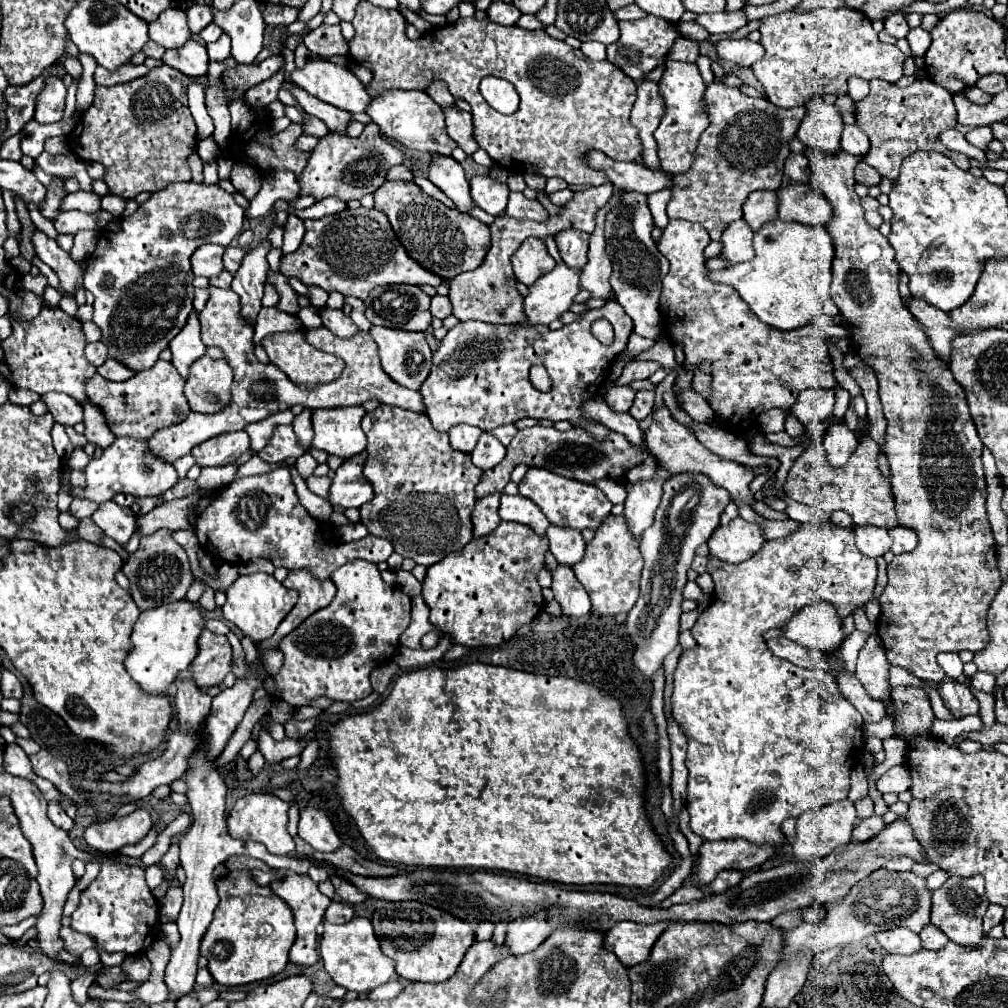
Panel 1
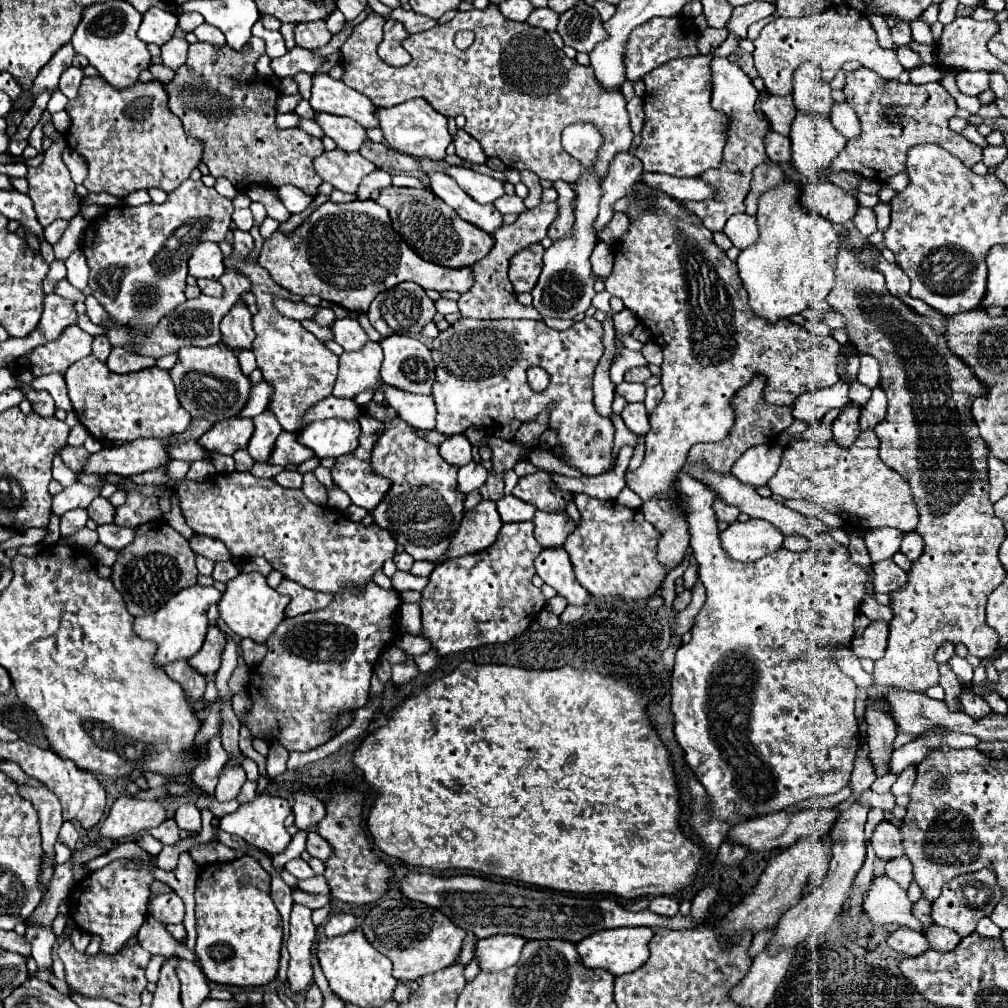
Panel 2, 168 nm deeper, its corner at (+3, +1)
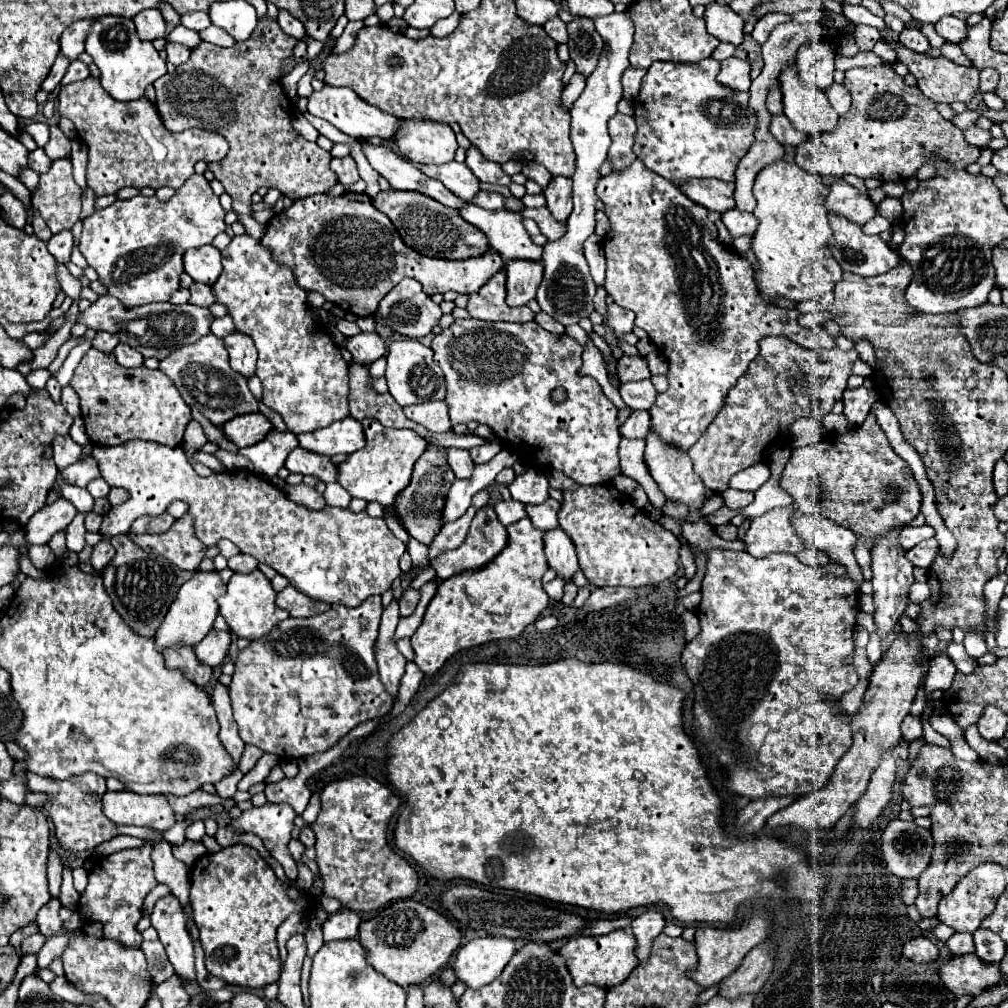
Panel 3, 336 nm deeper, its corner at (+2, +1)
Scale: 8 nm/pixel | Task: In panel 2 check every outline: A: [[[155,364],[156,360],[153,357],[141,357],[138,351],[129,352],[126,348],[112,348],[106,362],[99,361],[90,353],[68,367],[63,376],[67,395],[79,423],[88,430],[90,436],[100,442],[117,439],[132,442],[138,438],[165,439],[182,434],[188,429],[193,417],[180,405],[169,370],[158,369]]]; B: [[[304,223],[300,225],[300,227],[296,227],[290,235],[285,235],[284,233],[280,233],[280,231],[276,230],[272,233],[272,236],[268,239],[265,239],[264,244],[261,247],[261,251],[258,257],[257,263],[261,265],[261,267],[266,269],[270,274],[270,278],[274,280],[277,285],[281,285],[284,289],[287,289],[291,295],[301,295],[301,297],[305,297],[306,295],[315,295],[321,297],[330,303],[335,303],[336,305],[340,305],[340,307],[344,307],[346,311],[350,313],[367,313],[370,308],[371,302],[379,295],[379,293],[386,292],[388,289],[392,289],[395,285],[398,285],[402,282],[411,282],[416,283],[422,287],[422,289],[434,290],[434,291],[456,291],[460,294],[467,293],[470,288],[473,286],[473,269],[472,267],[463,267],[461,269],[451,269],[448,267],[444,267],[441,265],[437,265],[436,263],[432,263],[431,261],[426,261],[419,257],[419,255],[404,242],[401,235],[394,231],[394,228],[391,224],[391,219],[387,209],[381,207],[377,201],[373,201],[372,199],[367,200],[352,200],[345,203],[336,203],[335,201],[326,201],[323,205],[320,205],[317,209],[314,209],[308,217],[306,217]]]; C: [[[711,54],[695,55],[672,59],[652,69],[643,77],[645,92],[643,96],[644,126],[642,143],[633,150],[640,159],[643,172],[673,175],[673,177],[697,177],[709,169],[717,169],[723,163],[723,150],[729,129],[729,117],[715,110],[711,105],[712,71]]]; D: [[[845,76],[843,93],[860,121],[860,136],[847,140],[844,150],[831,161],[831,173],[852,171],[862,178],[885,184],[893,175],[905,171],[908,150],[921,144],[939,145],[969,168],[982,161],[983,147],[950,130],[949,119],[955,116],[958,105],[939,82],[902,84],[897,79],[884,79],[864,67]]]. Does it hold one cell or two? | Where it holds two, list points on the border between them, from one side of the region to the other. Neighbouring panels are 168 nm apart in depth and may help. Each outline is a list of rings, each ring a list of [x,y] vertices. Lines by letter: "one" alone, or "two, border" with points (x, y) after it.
A: two, border (106, 362), (106, 366), (117, 373), (126, 373), (154, 366)
B: one
C: one
D: one

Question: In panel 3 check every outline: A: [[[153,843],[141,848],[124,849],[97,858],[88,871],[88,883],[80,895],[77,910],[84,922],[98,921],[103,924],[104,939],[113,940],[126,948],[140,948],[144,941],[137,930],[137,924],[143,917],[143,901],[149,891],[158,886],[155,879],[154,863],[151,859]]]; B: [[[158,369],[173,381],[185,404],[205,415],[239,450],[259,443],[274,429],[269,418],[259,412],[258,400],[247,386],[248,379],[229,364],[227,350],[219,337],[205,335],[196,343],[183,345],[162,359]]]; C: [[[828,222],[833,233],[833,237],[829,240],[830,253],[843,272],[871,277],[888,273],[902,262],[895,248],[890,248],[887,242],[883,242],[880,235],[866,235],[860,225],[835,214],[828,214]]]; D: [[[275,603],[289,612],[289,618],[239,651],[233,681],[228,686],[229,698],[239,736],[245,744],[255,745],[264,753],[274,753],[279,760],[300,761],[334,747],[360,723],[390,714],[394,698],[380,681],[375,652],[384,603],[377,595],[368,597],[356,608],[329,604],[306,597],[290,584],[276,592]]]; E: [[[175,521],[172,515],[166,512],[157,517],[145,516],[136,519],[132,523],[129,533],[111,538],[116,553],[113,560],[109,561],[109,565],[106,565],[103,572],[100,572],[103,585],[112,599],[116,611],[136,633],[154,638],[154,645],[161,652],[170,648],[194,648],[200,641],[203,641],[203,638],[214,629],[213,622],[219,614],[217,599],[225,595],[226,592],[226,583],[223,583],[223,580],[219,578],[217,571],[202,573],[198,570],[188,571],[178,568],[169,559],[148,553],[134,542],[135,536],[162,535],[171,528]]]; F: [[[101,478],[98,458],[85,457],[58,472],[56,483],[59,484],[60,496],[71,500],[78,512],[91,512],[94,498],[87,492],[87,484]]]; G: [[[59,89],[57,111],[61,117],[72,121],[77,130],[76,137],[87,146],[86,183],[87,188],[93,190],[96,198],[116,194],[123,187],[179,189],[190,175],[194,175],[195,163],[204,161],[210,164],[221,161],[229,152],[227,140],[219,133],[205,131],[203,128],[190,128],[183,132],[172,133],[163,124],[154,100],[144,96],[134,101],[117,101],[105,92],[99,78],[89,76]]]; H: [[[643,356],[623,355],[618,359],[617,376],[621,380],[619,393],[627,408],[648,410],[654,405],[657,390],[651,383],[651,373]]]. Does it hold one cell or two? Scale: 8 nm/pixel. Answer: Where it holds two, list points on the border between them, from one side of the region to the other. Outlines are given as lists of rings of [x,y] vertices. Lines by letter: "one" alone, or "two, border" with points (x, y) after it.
A: one
B: two, border (258, 412), (248, 412), (233, 416), (219, 427)
C: one
D: two, border (331, 604), (326, 610), (306, 617), (289, 616)
E: two, border (198, 571), (177, 590), (176, 596), (170, 602), (153, 633), (154, 637)
F: two, border (62, 472), (62, 476), (69, 482), (85, 488)
G: one
H: two, border (649, 379), (645, 378), (622, 383)

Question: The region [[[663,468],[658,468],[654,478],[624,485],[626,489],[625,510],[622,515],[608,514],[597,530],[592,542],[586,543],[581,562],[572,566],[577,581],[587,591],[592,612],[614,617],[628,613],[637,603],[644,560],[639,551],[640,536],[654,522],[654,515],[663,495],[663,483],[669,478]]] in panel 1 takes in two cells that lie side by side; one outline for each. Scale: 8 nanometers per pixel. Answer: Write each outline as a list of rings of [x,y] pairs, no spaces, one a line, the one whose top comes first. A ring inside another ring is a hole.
[[[659,467],[653,479],[624,485],[627,498],[624,500],[625,510],[622,515],[634,538],[640,538],[643,531],[654,522],[654,515],[663,495],[662,486],[669,475]]]
[[[608,514],[597,530],[592,542],[586,543],[581,562],[572,566],[577,581],[587,591],[592,612],[614,617],[628,613],[637,603],[644,560],[639,551],[640,538],[634,538],[627,529],[623,515]]]

